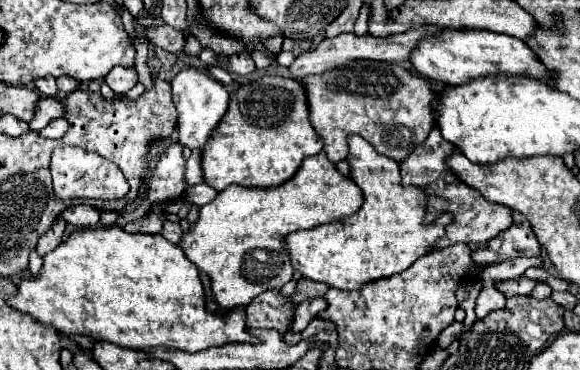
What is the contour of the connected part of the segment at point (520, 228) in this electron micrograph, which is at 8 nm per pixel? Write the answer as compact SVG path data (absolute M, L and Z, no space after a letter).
M513 212L513 224L499 236L487 242L487 248L473 250L473 260L479 264L497 264L517 256L539 256L541 246L521 212Z

